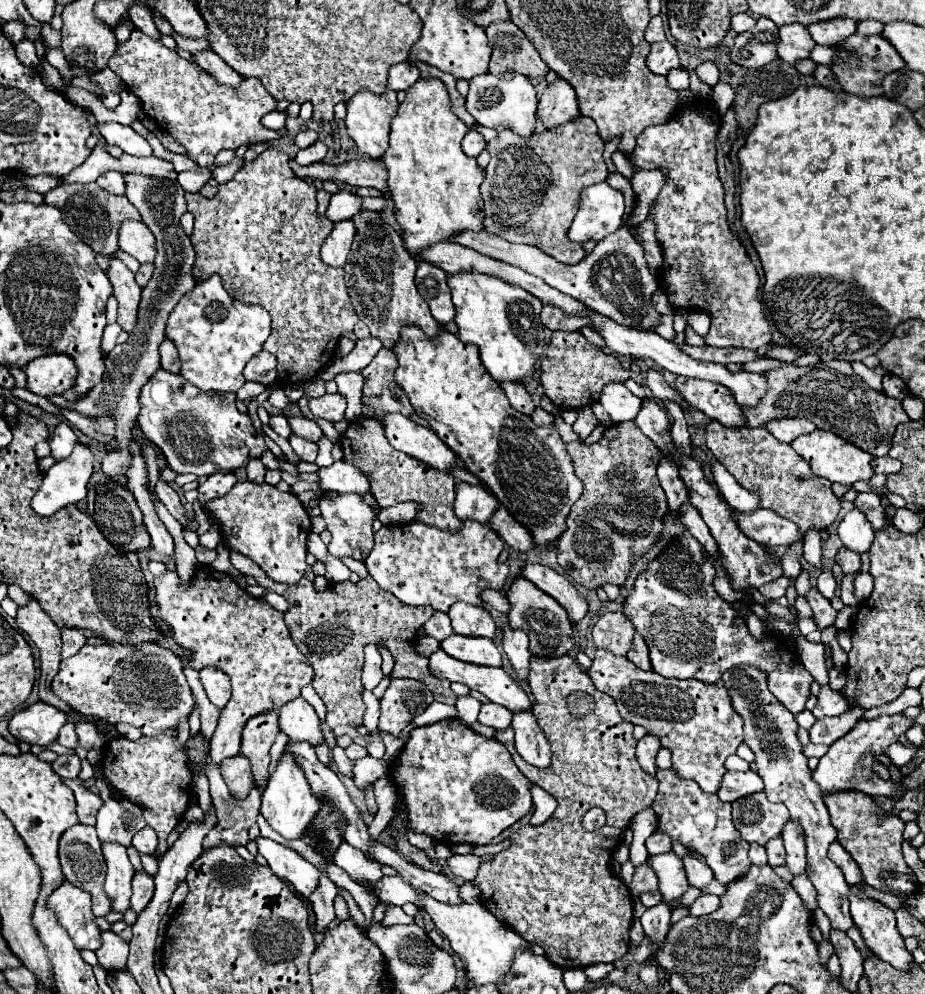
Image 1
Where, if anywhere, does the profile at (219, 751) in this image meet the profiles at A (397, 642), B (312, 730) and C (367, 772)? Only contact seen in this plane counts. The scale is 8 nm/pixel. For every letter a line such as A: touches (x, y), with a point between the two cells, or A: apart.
A: touches (298, 648)
B: touches (287, 702)
C: apart

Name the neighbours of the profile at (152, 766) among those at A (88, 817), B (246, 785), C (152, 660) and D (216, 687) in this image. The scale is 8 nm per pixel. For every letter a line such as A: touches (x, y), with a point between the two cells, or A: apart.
A: apart
B: apart
C: touches (160, 734)
D: apart

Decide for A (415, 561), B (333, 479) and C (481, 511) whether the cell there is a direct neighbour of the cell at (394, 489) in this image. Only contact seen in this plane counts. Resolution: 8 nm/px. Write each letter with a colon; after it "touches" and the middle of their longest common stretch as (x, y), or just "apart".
A: touches (437, 526)
B: touches (360, 470)
C: touches (453, 502)

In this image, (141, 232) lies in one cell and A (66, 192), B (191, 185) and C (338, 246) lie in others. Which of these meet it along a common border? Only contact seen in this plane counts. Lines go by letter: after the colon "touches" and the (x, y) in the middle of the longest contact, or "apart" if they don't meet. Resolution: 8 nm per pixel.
A: touches (119, 226)
B: apart
C: apart

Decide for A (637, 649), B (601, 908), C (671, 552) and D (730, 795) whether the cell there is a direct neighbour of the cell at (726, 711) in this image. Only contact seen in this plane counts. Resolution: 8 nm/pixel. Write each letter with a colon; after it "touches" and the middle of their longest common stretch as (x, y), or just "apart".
A: touches (636, 665)
B: touches (608, 696)
C: touches (698, 680)
D: touches (721, 781)

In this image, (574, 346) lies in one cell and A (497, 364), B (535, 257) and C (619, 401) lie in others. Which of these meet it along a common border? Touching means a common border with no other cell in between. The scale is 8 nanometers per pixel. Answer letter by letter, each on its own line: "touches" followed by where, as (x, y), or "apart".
A: touches (544, 355)
B: apart
C: touches (604, 386)

